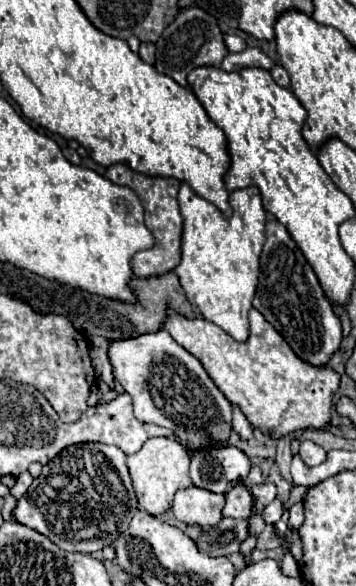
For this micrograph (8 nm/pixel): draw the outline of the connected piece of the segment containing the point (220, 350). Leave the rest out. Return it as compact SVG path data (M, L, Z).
M168 311L170 317L162 325L176 343L180 343L186 351L190 351L208 371L216 387L226 395L226 399L240 407L240 411L246 415L252 427L258 427L262 433L280 439L288 433L294 433L298 429L328 429L332 419L332 397L340 387L340 375L328 367L328 365L310 365L300 359L290 345L284 341L284 337L256 311L250 311L250 339L246 343L234 341L228 333L224 333L218 325L204 321L204 319L186 319L176 315L174 311Z

